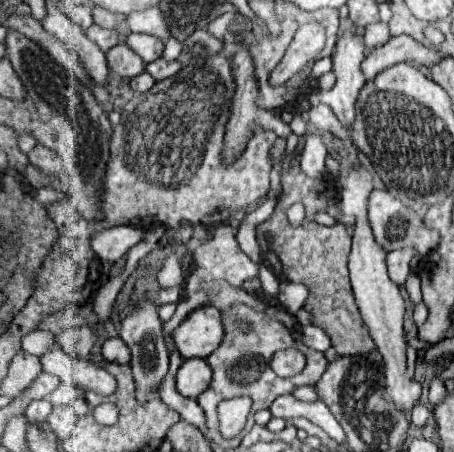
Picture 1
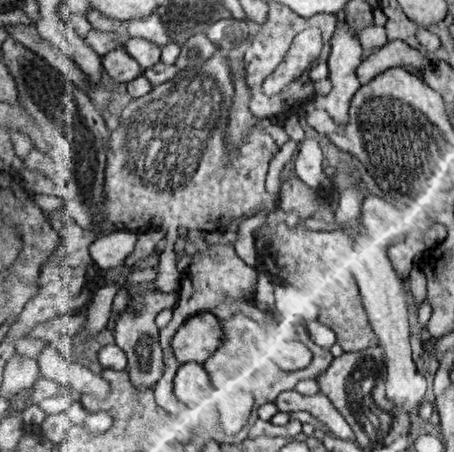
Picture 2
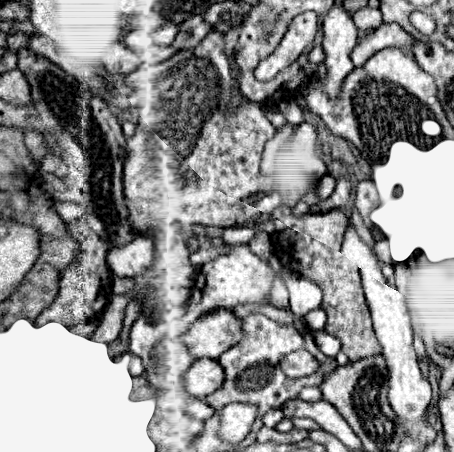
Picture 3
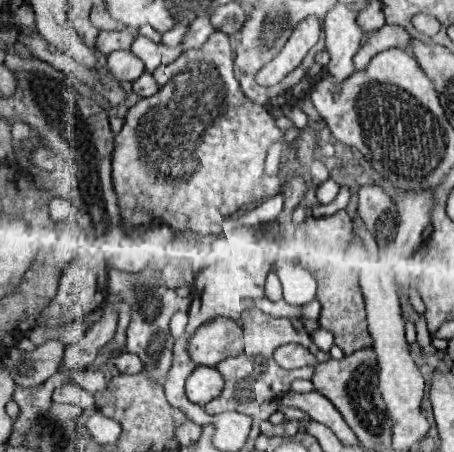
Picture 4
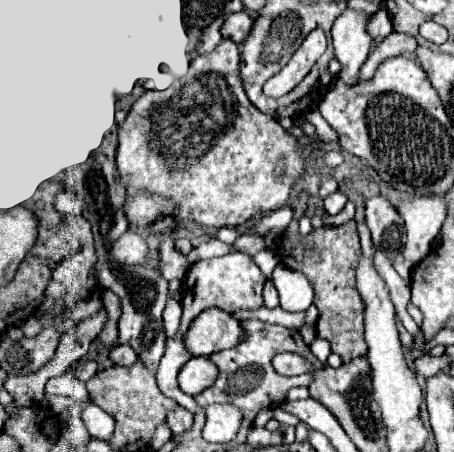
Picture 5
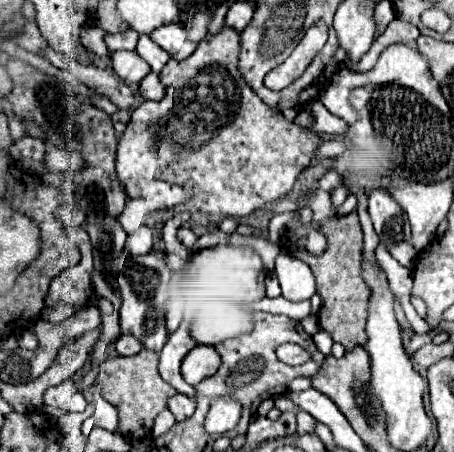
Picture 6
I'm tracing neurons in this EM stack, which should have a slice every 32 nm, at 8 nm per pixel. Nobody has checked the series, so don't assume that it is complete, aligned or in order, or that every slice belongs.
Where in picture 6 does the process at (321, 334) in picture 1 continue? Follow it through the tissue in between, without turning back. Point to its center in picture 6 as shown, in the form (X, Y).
(324, 343)

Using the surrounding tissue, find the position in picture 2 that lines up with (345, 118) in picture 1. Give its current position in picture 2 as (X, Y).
(340, 123)

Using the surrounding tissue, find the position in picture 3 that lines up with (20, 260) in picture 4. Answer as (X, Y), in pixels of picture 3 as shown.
(22, 264)

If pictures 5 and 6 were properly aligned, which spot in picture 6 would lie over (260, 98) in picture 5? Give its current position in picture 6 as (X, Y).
(262, 87)

